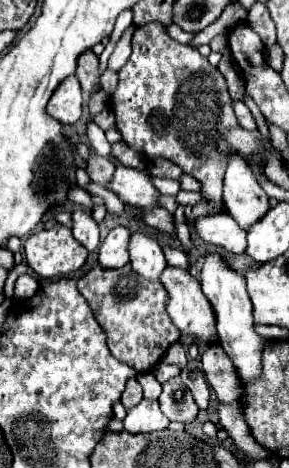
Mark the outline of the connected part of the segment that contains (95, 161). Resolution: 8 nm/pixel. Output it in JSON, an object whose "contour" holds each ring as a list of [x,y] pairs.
{"contour":[[[90,153],[90,157],[86,159],[86,173],[90,175],[92,181],[100,183],[102,187],[104,183],[108,183],[108,179],[112,179],[112,171],[114,171],[114,165],[106,157]]]}

